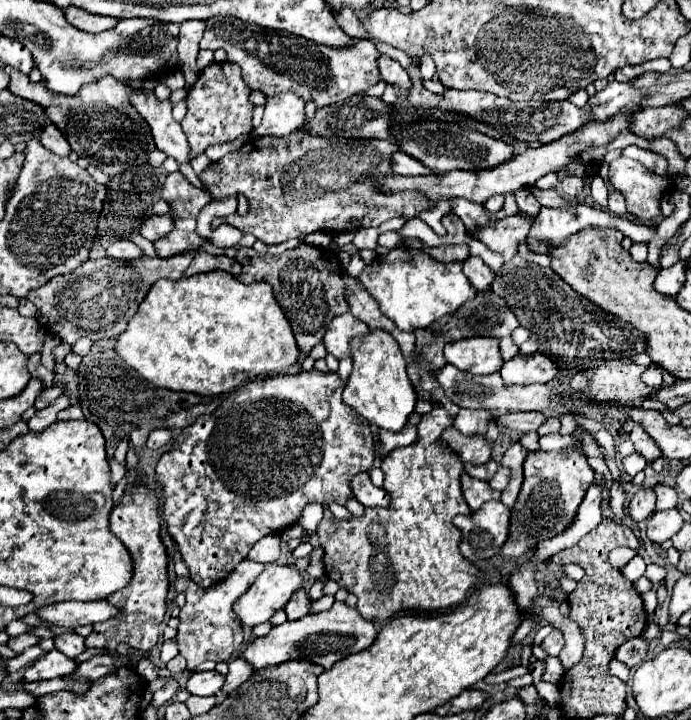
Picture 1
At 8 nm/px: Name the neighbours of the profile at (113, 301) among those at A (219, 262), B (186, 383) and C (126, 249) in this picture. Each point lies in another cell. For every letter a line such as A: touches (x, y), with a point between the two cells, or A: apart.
A: touches (190, 262)
B: touches (144, 297)
C: touches (123, 258)

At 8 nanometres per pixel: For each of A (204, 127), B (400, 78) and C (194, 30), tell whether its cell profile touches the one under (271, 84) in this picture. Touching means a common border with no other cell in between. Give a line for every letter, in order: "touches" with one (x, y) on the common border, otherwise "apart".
A: touches (241, 73)
B: touches (378, 67)
C: touches (201, 34)

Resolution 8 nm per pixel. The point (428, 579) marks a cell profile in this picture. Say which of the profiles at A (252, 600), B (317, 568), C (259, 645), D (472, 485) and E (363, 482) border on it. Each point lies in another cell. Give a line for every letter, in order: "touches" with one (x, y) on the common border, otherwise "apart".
A: apart
B: touches (323, 561)
C: touches (366, 618)
D: touches (462, 493)
E: touches (379, 506)

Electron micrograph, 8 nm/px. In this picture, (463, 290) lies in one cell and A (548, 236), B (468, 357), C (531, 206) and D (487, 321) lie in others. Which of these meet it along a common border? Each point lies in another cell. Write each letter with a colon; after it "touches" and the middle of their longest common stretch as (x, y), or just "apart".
A: apart
B: apart
C: apart
D: touches (446, 315)

